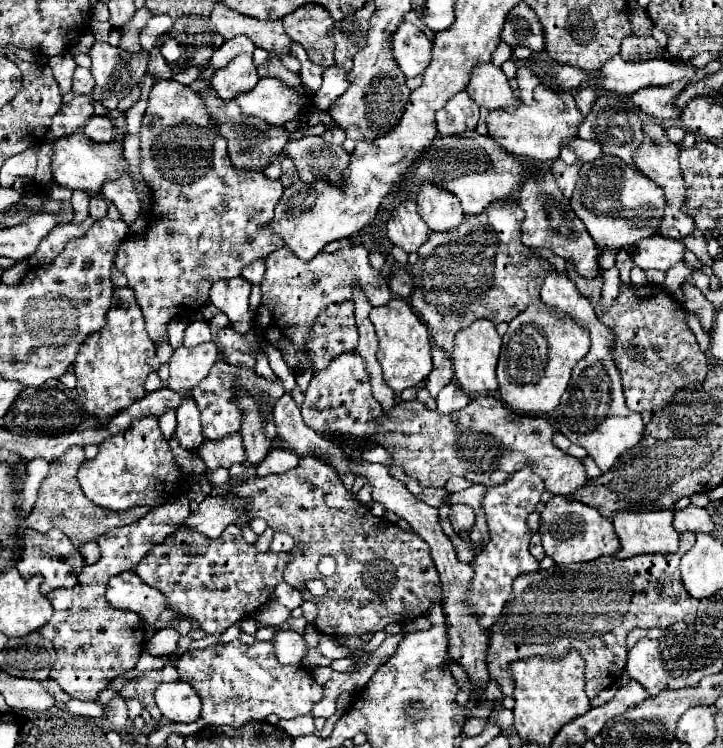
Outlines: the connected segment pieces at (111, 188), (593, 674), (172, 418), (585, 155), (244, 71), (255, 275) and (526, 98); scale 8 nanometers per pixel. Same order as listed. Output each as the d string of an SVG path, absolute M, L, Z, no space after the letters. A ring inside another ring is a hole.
M128 176L124 180L104 184L102 196L118 208L118 212L122 214L122 220L128 224L128 228L140 216L140 200L138 200L138 194L134 192L132 180L128 180Z
M692 532L680 534L680 548L676 554L642 554L626 560L618 560L614 556L596 558L592 562L582 564L568 564L568 566L552 566L548 570L536 570L532 574L518 576L514 580L512 596L508 598L508 604L504 606L502 616L498 622L490 628L490 654L488 654L488 670L496 678L502 694L514 692L514 680L510 672L510 664L516 660L524 660L530 656L546 656L546 658L564 658L566 652L576 650L586 660L586 694L588 698L594 698L598 692L614 686L622 672L626 658L622 658L622 644L632 628L668 628L674 622L686 622L692 624L696 620L696 608L698 600L690 598L688 594L680 596L668 596L660 594L658 588L650 588L652 582L668 576L672 584L680 582L680 558L692 548L696 542L696 536ZM596 616L606 618L618 618L620 620L594 620Z
M168 410L166 414L162 414L158 418L158 422L160 422L160 430L164 432L164 438L170 440L174 436L174 432L176 432L176 414L172 410Z
M576 138L576 140L570 140L570 144L566 144L564 148L570 148L582 162L590 162L596 156L602 154L600 144L594 142L594 140L580 140L580 138Z
M240 54L228 66L216 70L214 76L210 78L210 84L218 92L220 98L232 100L240 92L252 90L258 84L258 80L260 76L256 72L252 56Z
M254 260L252 264L248 264L248 266L244 268L242 276L244 276L248 282L252 282L252 284L258 284L258 282L262 282L262 278L264 278L264 272L266 272L266 266L264 266L264 262L262 262L262 260Z
M518 66L516 80L518 80L518 90L520 90L520 100L522 100L522 104L532 104L532 90L540 84L538 76L534 74L532 68L528 68L528 66Z

